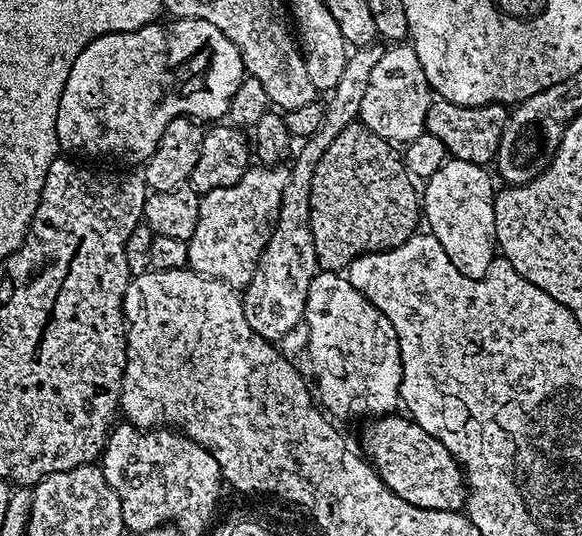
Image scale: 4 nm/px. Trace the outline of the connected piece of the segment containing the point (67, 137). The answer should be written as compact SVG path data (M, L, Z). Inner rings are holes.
M175 19L167 21L171 23L163 22L156 21L136 31L97 37L77 61L73 61L57 105L55 132L60 148L80 147L87 155L142 165L153 149L157 149L165 125L179 115L196 121L219 121L226 116L230 99L245 78L239 50L217 25L209 25L209 21Z

